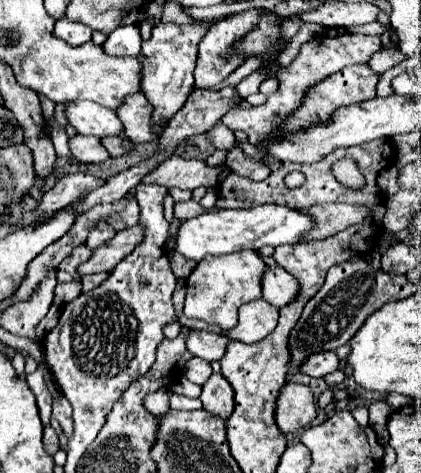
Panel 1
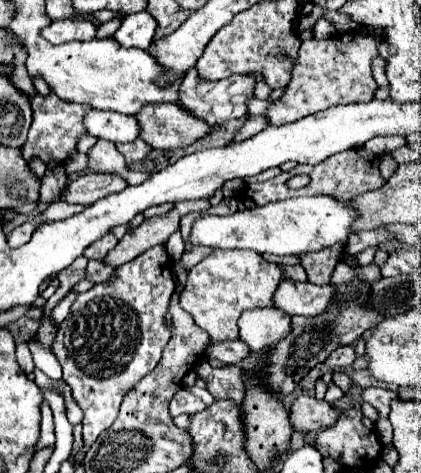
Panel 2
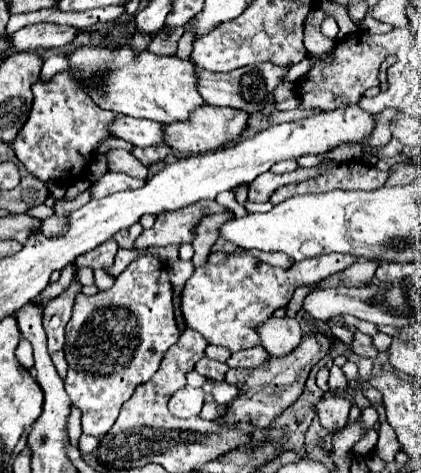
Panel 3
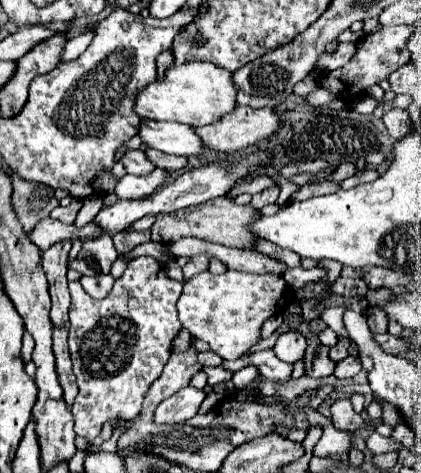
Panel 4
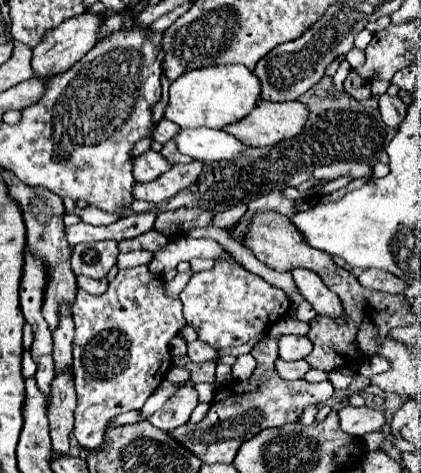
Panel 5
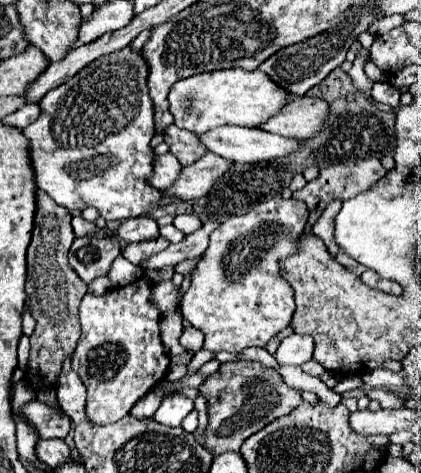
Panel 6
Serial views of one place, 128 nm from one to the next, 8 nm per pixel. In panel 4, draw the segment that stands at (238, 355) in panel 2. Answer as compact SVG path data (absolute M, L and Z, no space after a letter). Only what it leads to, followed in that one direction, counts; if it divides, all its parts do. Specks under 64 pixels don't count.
M262 350L262 352L254 352L250 356L244 356L244 358L238 358L238 360L224 360L222 362L222 368L230 370L230 372L236 372L248 364L254 364L258 366L260 374L268 380L274 380L274 382L288 382L292 378L292 364L288 362L282 362L272 350Z

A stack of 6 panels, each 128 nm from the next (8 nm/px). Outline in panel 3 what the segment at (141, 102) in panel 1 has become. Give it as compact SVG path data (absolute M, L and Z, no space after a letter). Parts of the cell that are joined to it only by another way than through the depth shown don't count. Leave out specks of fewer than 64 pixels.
M204 106L192 114L192 120L170 124L164 128L164 132L168 136L168 146L172 146L174 150L184 152L184 154L190 154L190 152L204 154L210 150L218 150L230 142L238 142L240 136L248 128L248 118L250 114L244 110L222 108L222 106Z

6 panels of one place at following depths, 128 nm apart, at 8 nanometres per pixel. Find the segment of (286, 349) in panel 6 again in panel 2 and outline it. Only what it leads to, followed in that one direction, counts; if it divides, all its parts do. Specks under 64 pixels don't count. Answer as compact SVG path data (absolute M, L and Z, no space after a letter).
M258 308L244 312L238 320L238 328L240 340L254 352L260 352L284 340L292 332L292 320L278 308Z

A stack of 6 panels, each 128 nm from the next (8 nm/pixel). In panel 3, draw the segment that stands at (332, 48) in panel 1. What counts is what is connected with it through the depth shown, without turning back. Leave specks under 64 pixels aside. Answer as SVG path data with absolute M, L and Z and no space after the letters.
M394 28L388 34L368 34L368 32L358 32L358 34L350 34L344 42L338 42L334 46L334 62L326 68L316 66L312 68L308 74L302 76L300 84L298 84L298 94L302 96L304 104L300 108L320 108L320 110L334 110L338 106L338 102L342 104L356 104L362 94L372 88L378 86L378 72L380 72L380 64L398 52L398 46L402 42L402 34L404 30Z

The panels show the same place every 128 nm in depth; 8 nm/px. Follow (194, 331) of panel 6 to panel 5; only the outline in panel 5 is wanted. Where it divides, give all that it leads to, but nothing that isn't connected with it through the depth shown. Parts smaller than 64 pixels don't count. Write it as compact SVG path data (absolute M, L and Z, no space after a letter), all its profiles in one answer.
M202 340L188 342L188 356L192 362L206 362L206 360L218 360L218 354L212 346L204 344Z

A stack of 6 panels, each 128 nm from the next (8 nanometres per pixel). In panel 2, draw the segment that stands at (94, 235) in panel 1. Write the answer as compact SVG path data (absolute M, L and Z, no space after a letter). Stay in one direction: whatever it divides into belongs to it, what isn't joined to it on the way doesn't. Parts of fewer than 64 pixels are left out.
M114 234L104 236L104 238L100 238L96 244L92 244L92 248L86 248L86 250L84 250L84 256L86 256L88 260L92 260L92 258L104 260L106 254L108 254L116 244L118 244L118 240L114 238Z

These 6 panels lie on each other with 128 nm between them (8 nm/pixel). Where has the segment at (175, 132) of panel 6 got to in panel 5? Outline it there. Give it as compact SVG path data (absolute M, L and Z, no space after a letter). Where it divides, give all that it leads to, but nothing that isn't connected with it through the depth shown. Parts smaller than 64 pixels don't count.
M174 138L168 140L168 142L164 144L164 148L162 148L162 156L166 156L172 164L190 164L190 162L192 162L190 156L180 154L180 150L176 148L176 140L174 140Z

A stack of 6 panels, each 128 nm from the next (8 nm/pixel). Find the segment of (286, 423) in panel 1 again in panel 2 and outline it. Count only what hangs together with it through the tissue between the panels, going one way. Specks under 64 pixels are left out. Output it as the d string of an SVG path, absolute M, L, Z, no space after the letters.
M298 396L292 402L290 422L296 430L302 432L318 432L324 428L330 428L340 418L342 410L334 408L326 400L310 398L310 396Z

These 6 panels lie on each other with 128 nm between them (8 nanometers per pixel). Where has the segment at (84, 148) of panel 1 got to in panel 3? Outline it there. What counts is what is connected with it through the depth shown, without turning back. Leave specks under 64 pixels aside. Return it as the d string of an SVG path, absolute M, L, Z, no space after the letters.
M112 150L108 154L108 162L110 162L110 172L124 172L134 178L148 176L148 168L144 164L140 164L140 160L136 160L136 156L132 156L132 152Z

